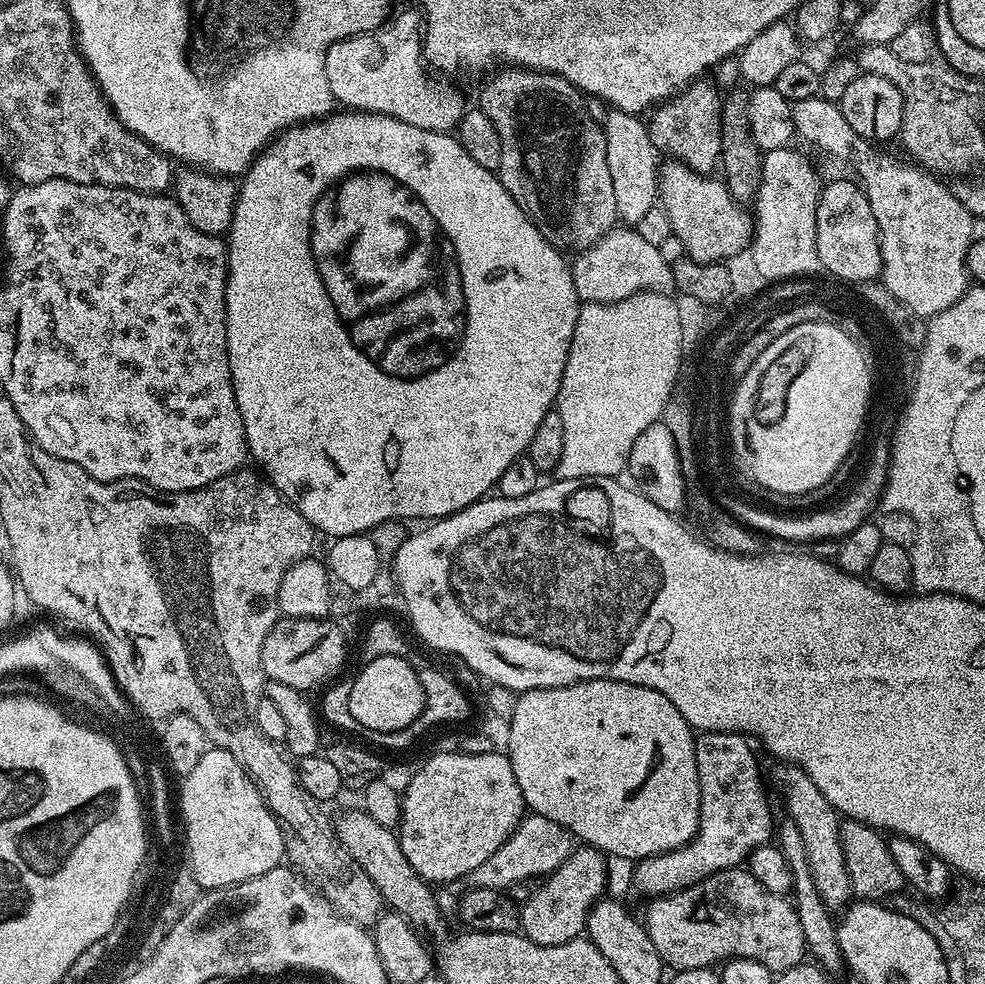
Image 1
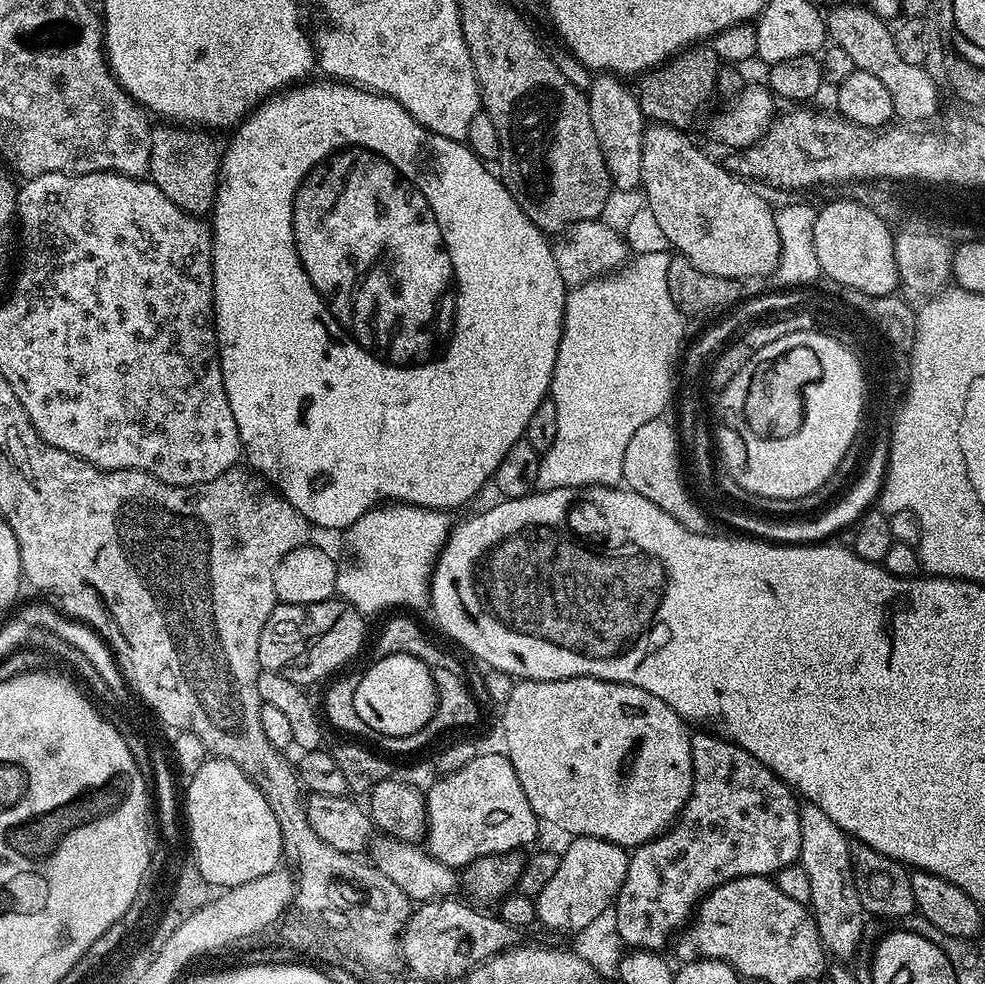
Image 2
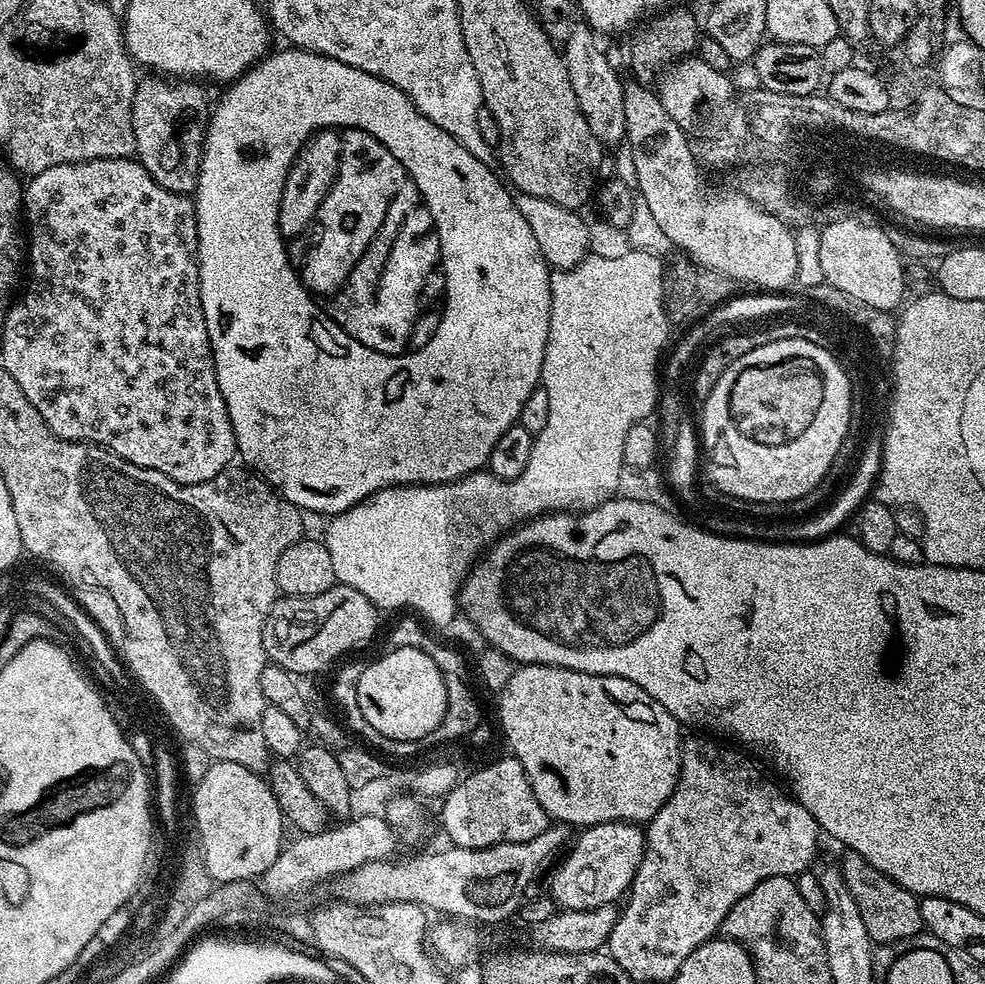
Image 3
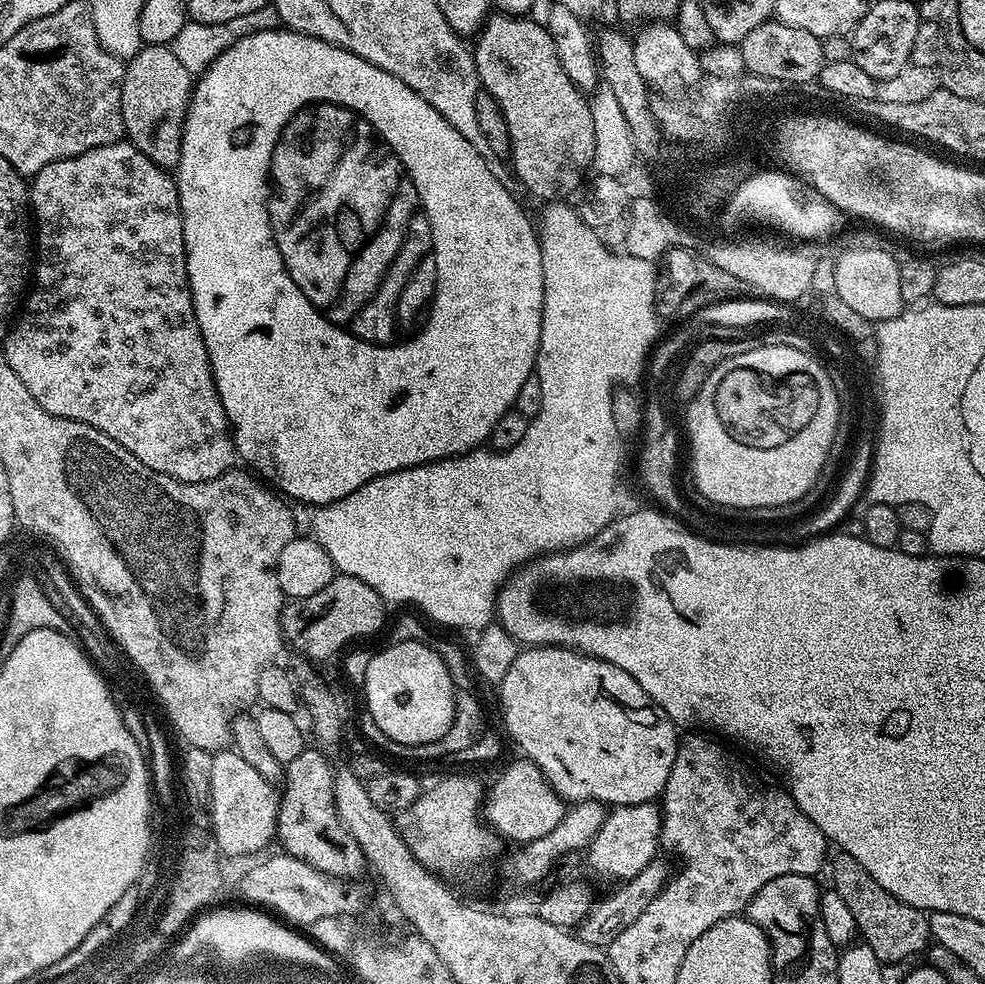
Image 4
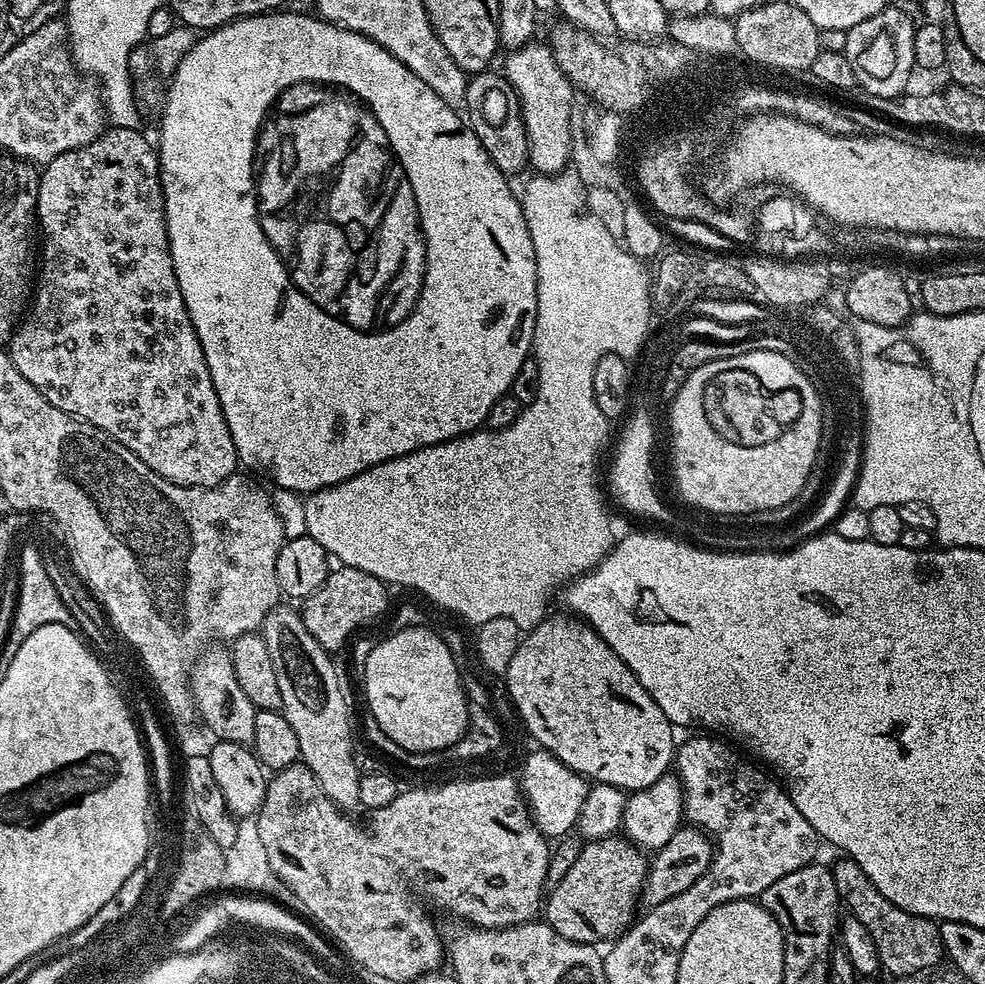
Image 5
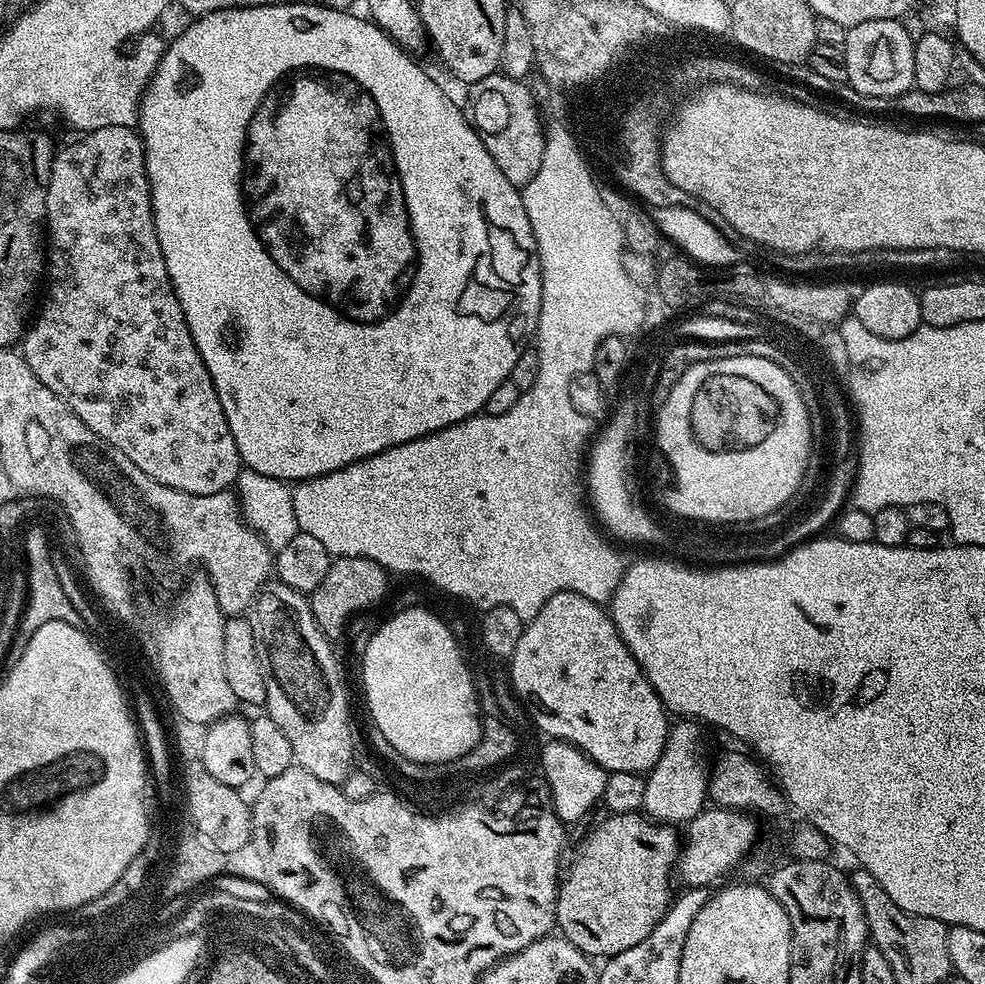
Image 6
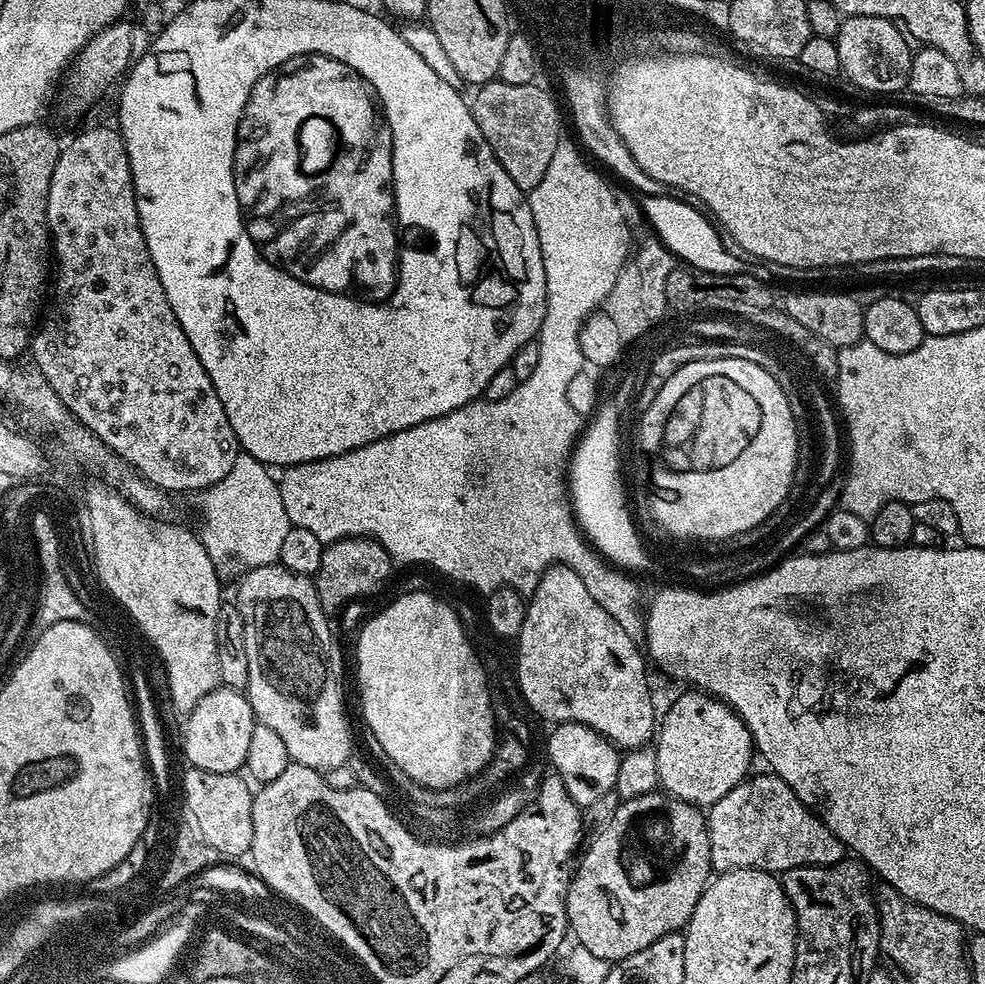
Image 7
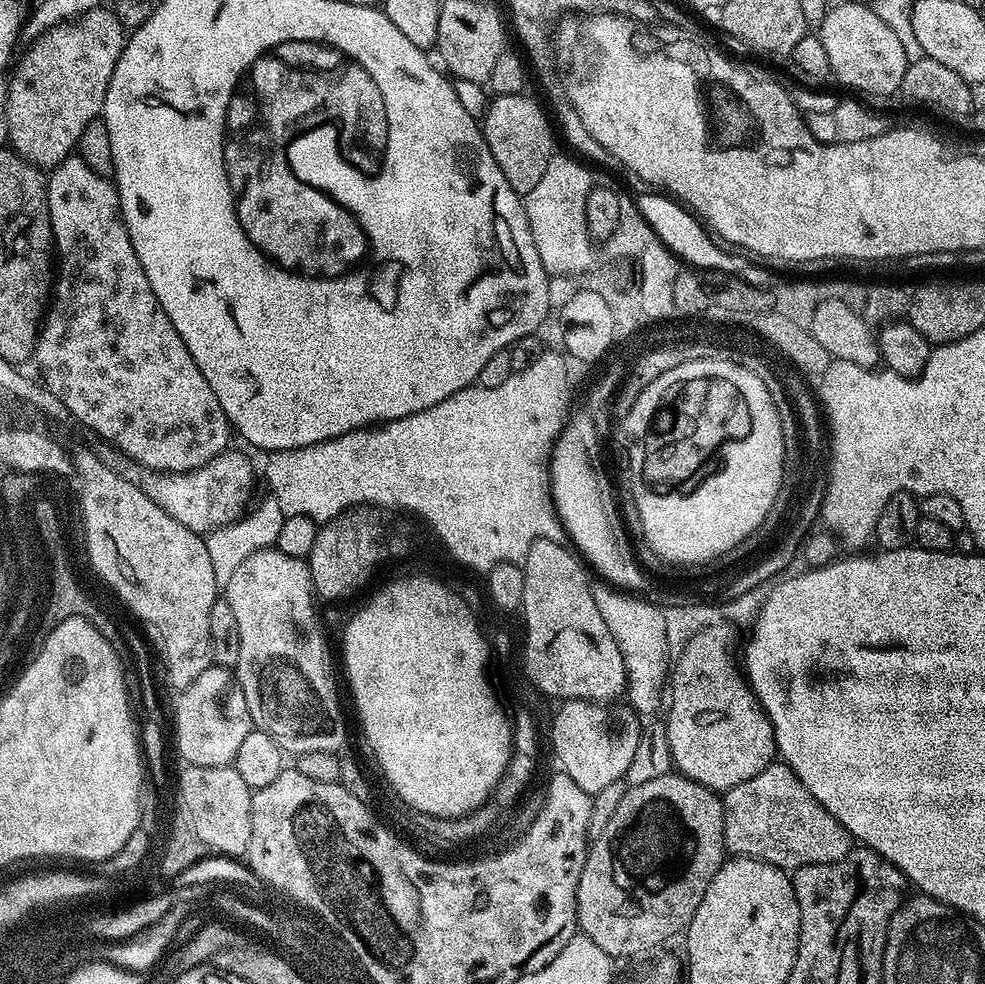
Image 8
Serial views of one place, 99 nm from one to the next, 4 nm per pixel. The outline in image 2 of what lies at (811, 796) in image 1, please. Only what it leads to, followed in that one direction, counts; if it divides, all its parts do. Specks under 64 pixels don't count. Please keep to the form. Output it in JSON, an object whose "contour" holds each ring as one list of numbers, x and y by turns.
{"contour":[[804,802,799,807,802,846,800,847,798,862,806,870,806,874,810,878,810,911,816,920,818,934,820,940,824,943,825,953,837,961,848,962,851,961,851,956,860,948,860,939,864,936,864,920,866,921,862,898,858,898,858,886,852,873,852,855,848,849,850,840,824,811,818,810,818,806]]}

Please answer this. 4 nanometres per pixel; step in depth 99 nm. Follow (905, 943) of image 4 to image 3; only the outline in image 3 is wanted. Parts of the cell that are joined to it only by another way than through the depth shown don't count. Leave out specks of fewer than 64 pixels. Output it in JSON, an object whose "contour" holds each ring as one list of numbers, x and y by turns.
{"contour":[[845,851,844,857,838,861,842,878,846,878,846,886,850,889,850,898,858,905,858,914,862,914,862,922,866,925,866,934,870,934,873,945,896,944,899,940,911,941,920,935,924,928,920,913,920,900,912,892,895,884,886,874,874,870,866,858,857,852]]}

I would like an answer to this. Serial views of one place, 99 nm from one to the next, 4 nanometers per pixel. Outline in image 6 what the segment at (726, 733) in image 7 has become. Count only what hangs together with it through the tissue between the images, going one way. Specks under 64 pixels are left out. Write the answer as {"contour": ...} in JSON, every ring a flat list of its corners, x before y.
{"contour":[[680,718,669,727,666,746,646,776,646,798,642,809,643,815,653,819,657,824,684,826,699,812,704,811,709,803,708,778,709,765,700,764,704,752,700,749,701,725,695,720]]}

